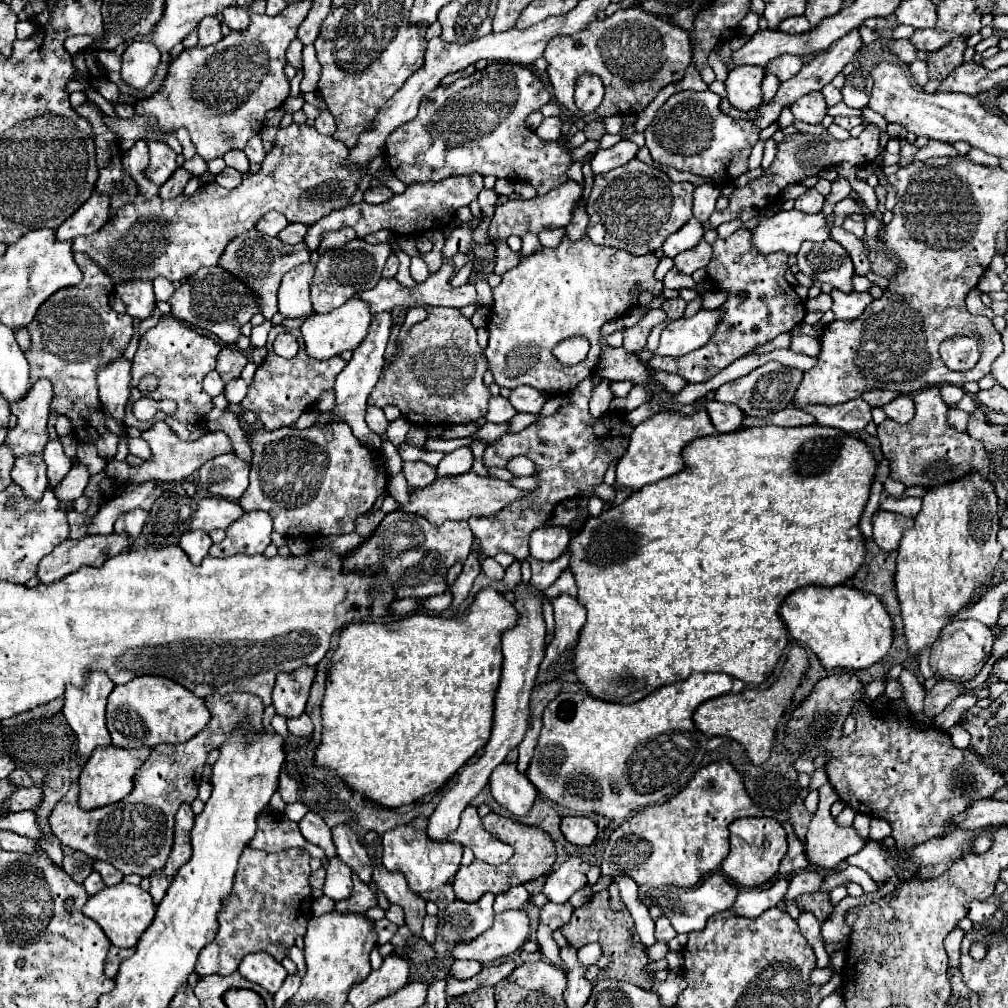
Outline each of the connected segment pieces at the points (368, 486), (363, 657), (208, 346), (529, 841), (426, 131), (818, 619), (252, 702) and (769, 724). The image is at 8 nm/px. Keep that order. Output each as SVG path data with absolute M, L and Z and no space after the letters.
M336 422L336 424L314 424L310 428L304 430L296 430L296 428L278 428L278 430L258 430L254 432L252 440L250 440L252 452L254 452L254 460L252 460L252 470L250 470L250 486L246 488L246 492L240 498L240 506L246 512L252 510L264 510L272 516L274 520L274 530L284 534L284 536L306 536L306 538L316 538L316 536L332 536L332 534L350 534L356 528L356 518L360 514L364 514L366 510L372 508L372 504L378 500L378 496L382 496L386 492L386 484L388 484L388 474L384 468L384 458L382 452L374 450L374 448L366 448L356 436L352 436L352 430L346 422Z
M484 588L476 594L474 602L462 616L430 616L430 614L410 614L400 620L382 624L382 622L358 622L350 624L340 634L340 644L334 654L330 678L326 684L326 694L322 700L322 722L324 722L324 734L322 744L316 750L316 764L328 766L338 772L338 776L352 788L368 798L380 802L386 808L400 808L406 804L414 804L426 794L438 792L472 756L482 750L490 738L492 732L492 720L494 720L494 694L500 680L500 668L502 668L502 650L500 650L500 636L502 632L510 630L514 624L518 624L518 610L514 610L512 602L508 602L498 590Z
M160 318L160 322L150 328L138 342L138 352L132 360L132 384L138 384L146 374L154 374L158 378L158 388L148 392L148 396L154 400L174 400L178 404L176 412L172 414L176 420L184 424L200 424L212 410L212 398L204 392L202 380L210 370L214 370L220 350L222 346L216 340L198 334L180 320Z
M490 812L488 816L484 816L482 822L484 822L484 828L494 838L498 838L498 840L502 840L502 842L506 842L506 844L510 844L514 848L514 856L510 858L510 862L506 862L502 866L490 866L490 864L478 862L478 860L474 860L470 866L460 866L460 870L456 872L456 876L452 880L452 888L454 888L458 900L476 902L486 892L502 894L502 892L510 890L512 886L526 884L526 882L536 880L540 876L546 876L550 872L550 868L552 868L552 864L556 860L556 850L554 850L552 838L544 830L518 824L518 822L510 820L510 818L494 814L494 812Z
M494 62L484 70L476 70L472 76L460 78L450 86L438 86L422 98L418 116L400 128L396 128L386 140L386 164L392 174L404 184L414 182L440 182L450 176L462 174L492 174L496 178L524 180L532 184L538 196L558 188L568 182L568 168L574 164L572 150L558 142L544 142L540 136L526 126L526 116L539 111L550 100L550 92L540 82L540 78L520 64Z
M804 586L784 600L780 616L790 636L810 646L828 670L870 668L888 654L894 640L892 618L884 604L874 594L852 586Z
M234 692L226 696L210 694L204 700L212 714L212 720L204 732L196 734L184 744L160 744L152 748L152 754L136 774L132 794L128 794L124 800L104 808L82 810L78 806L78 784L72 784L70 792L54 806L54 812L48 816L52 834L64 846L80 850L94 860L106 860L122 874L150 876L152 872L164 868L174 840L174 814L182 802L190 804L198 796L196 782L200 782L210 750L220 748L236 728L244 728L248 738L262 732L264 704L258 700L258 696Z
M794 646L788 654L788 662L784 664L784 670L780 678L766 690L742 690L738 694L724 694L718 698L712 698L704 704L700 704L694 712L694 724L706 734L706 736L728 736L740 744L744 744L750 760L758 766L764 764L770 758L774 738L776 738L776 726L790 704L796 688L802 682L802 676L808 668L808 654L804 648Z

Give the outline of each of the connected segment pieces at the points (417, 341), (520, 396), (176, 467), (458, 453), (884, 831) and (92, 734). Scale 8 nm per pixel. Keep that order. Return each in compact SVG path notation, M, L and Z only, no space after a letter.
M434 308L426 320L410 328L392 364L382 372L368 404L378 408L394 404L408 420L422 420L412 424L426 428L472 422L488 412L490 390L482 382L486 370L484 350L476 342L476 328L470 318L458 308Z
M518 386L516 390L512 390L510 394L510 404L518 410L518 412L530 412L530 414L540 414L544 402L546 402L546 394L530 388L530 386Z
M164 420L154 422L152 428L144 430L142 440L148 442L148 446L152 450L152 460L148 460L148 462L144 462L142 466L136 466L136 468L128 466L126 461L109 461L106 464L108 476L112 476L112 478L116 478L120 482L138 484L146 482L146 480L182 480L182 478L192 476L204 462L212 460L214 456L234 452L232 440L230 440L230 436L226 432L208 432L196 442L184 442L184 440L180 440L176 436L176 432Z
M458 448L450 454L444 456L444 460L436 468L436 478L446 478L446 476L456 476L464 474L472 468L472 450L470 448Z
M872 818L872 824L870 824L870 840L884 840L886 836L890 836L890 824L886 820L880 820L880 818Z
M90 672L88 684L82 688L68 686L64 694L64 718L78 738L78 756L88 758L96 746L110 746L110 734L106 728L106 698L112 692L114 682L106 676L106 672Z

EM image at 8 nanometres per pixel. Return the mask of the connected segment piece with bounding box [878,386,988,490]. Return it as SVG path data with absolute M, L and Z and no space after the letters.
M936 386L920 390L914 400L926 400L916 404L916 414L910 422L898 424L884 420L878 426L878 438L882 440L882 452L890 462L890 478L904 486L922 486L934 490L948 482L960 480L970 472L978 472L988 478L988 454L980 440L970 438L968 432L958 432L948 424L948 406L944 404Z

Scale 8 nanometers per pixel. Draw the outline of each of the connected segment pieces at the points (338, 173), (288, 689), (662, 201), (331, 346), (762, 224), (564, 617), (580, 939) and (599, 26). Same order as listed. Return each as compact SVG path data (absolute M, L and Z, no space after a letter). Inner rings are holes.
M290 124L288 128L278 130L276 144L272 152L266 154L262 168L256 174L244 174L242 184L238 188L228 190L218 186L216 182L208 182L202 184L192 198L178 196L174 200L160 200L156 196L152 200L144 200L142 196L136 196L136 200L122 206L116 214L116 220L110 220L110 224L102 226L102 230L72 240L72 252L88 254L112 278L112 284L120 280L154 280L162 274L172 282L186 280L196 274L202 266L216 266L228 242L242 232L254 230L256 222L270 210L282 212L290 222L302 222L312 226L322 216L352 206L352 194L358 190L358 184L366 176L366 170L352 170L350 164L346 164L346 156L346 144L334 140L332 136L322 136L314 126Z
M298 668L292 674L278 674L272 692L276 714L284 718L298 718L304 712L312 680L314 668Z
M630 160L626 166L614 168L594 178L586 210L590 224L586 234L592 242L626 250L630 254L656 252L666 242L666 236L678 232L686 220L692 218L692 192L690 182L672 182L666 172L640 160Z
M348 300L340 308L328 312L328 314L312 314L310 318L304 320L302 324L302 338L306 344L306 352L314 360L328 360L332 356L342 354L344 350L356 350L362 340L368 336L372 316L368 310L368 304L362 300Z
M798 210L778 212L774 216L756 216L758 226L750 230L750 242L760 254L788 252L798 254L804 240L824 242L830 238L830 228L820 214L804 214Z
M562 594L558 598L554 598L552 602L554 608L554 620L556 620L556 630L554 630L554 638L546 648L546 656L542 660L540 672L538 672L538 684L544 684L546 680L552 680L552 674L548 674L550 666L562 656L568 654L566 650L574 648L580 636L580 630L586 622L586 610L582 608L582 604L578 604L576 598Z
M602 890L591 898L590 902L586 902L580 908L574 908L574 914L570 918L568 924L564 924L560 928L562 936L572 944L572 946L586 946L590 942L600 942L604 948L614 948L612 950L612 964L606 966L600 974L600 978L616 978L616 980L626 980L632 984L638 984L640 988L650 990L652 982L648 980L648 974L644 972L644 966L648 964L646 958L646 948L640 942L636 928L634 928L634 920L632 916L624 910L624 912L612 912L610 910L610 898L607 890Z
M630 8L618 10L606 20L594 20L578 34L552 38L544 50L544 58L550 68L554 98L574 116L590 122L614 114L640 114L664 86L680 82L690 64L690 40L686 30L668 24L668 20ZM582 74L600 76L606 88L602 104L592 114L584 114L574 106L574 88Z

